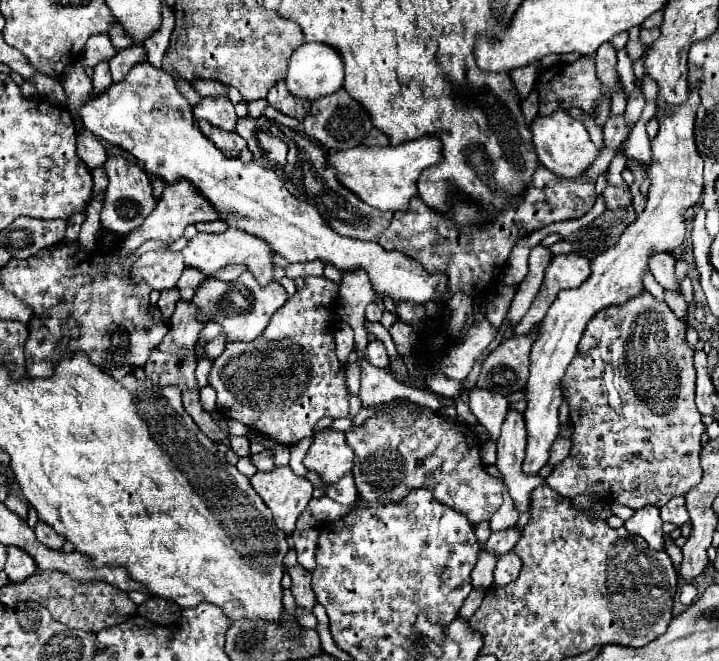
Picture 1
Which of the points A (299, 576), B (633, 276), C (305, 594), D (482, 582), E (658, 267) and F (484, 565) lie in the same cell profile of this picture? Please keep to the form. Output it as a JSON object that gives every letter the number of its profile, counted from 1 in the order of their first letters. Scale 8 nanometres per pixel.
{"A":1,"B":2,"C":1,"D":3,"E":4,"F":3}

